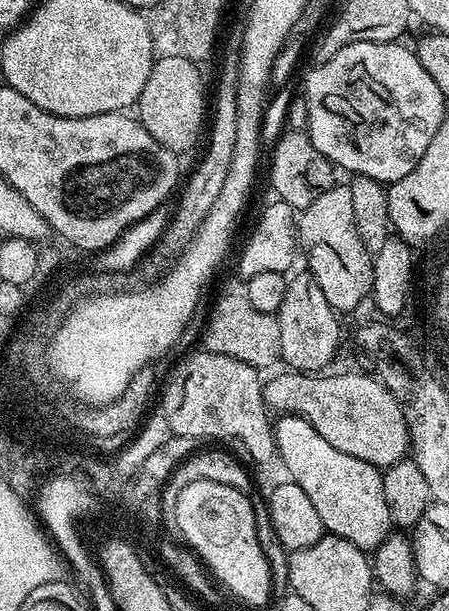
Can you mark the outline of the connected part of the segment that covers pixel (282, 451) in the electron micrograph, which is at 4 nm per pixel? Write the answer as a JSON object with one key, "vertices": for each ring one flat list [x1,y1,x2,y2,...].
{"vertices":[[285,413,274,422,276,453,288,469,287,477,310,496,325,531,350,540,360,550,374,552,393,529,390,508,383,492,383,473,355,456,338,451,322,440,305,417]]}

